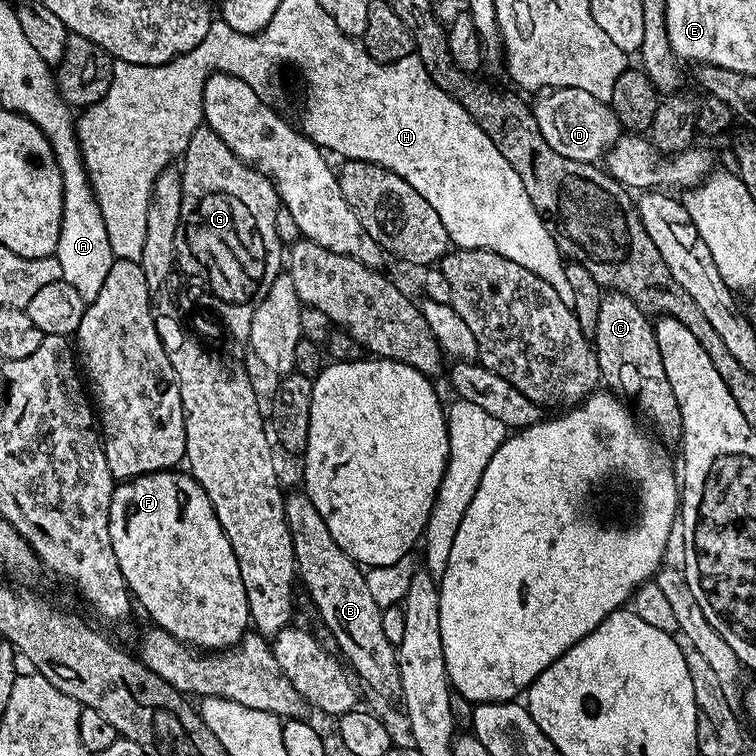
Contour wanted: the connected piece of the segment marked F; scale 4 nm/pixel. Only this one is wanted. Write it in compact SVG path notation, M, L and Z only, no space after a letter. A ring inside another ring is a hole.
M187 471L151 472L145 476L136 476L132 480L117 483L112 489L112 501L110 502L110 538L114 546L114 558L118 558L118 566L122 570L124 581L128 584L128 591L132 593L135 603L139 607L141 604L148 611L148 616L152 619L151 623L155 627L166 630L174 638L178 638L183 644L196 650L223 650L239 644L244 639L250 628L250 617L246 590L242 586L242 574L238 570L238 558L214 514L210 498L206 498L200 483Z

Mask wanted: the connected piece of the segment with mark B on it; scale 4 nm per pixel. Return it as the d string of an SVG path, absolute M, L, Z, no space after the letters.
M303 490L288 492L284 497L284 513L296 555L299 579L308 587L308 596L324 619L330 635L336 639L339 655L357 677L361 676L372 688L395 693L400 687L400 665L397 645L391 644L383 630L383 611L370 594L361 565L334 542L334 534L326 530L322 514L314 510L308 493Z

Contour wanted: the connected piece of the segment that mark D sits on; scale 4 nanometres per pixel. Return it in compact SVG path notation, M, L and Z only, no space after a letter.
M553 88L537 95L535 100L534 111L538 130L542 130L542 138L546 138L547 144L553 150L558 150L562 158L596 164L607 157L616 139L622 135L622 127L615 110L608 102L594 98L594 94L586 94L586 90Z

